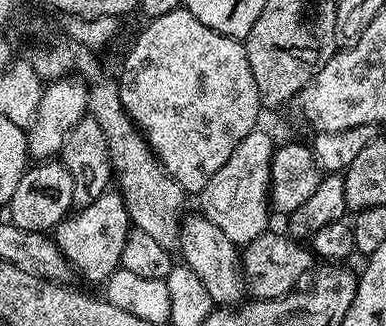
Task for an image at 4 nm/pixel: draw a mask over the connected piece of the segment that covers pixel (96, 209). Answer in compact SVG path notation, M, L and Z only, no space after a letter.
M108 188L96 200L92 200L92 204L67 216L57 230L53 231L52 237L66 261L77 273L79 270L88 281L102 284L113 270L119 269L124 240L131 229L132 223L121 194L117 189Z

